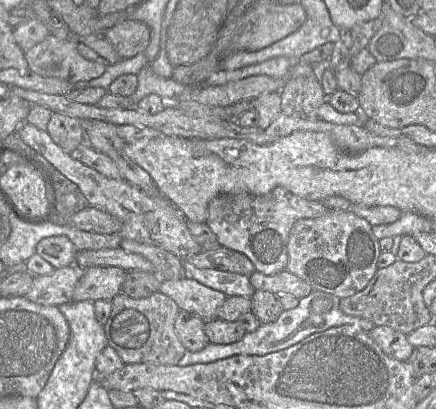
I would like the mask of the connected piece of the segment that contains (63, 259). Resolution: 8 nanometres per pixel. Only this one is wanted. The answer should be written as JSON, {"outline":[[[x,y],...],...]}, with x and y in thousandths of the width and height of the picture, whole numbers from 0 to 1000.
{"outline":[[[128,575],[89,589],[80,619],[133,658],[172,645],[177,614],[156,579]]]}

